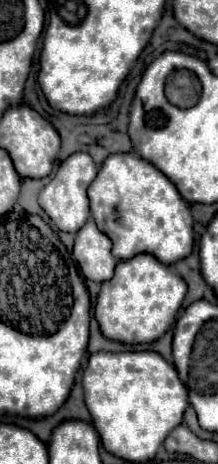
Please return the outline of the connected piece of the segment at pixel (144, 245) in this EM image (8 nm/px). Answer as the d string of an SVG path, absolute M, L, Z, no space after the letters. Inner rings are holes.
M135 151L109 155L87 193L91 201L91 217L99 231L113 241L111 251L117 259L151 253L161 263L169 265L191 253L193 217L189 203L155 165L147 163Z

